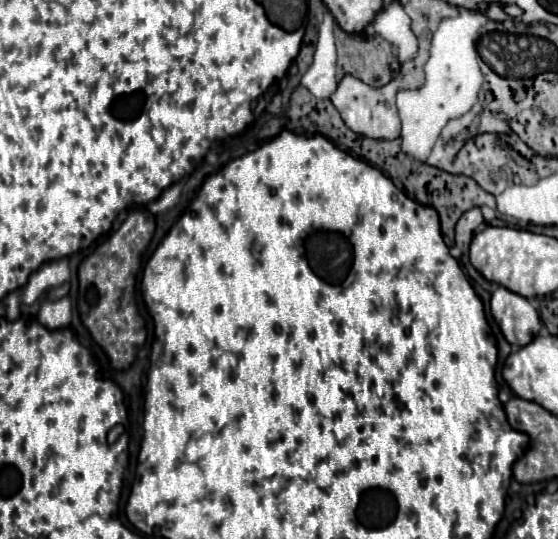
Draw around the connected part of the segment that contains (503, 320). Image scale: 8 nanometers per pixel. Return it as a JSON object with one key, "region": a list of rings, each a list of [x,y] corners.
{"region":[[[497,287],[497,291],[493,293],[491,313],[511,345],[525,347],[525,343],[531,343],[541,331],[539,313],[529,303],[529,299],[505,287]]]}

